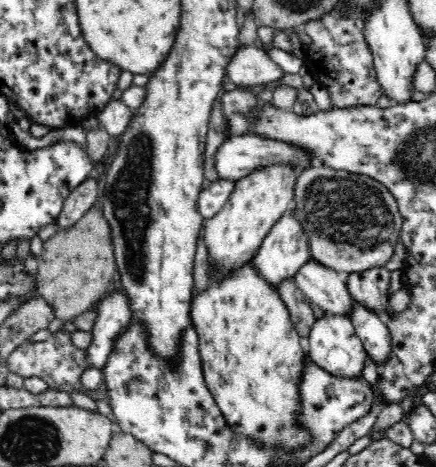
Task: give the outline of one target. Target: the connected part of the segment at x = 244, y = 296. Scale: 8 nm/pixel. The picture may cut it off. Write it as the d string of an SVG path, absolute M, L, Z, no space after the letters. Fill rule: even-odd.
M210 256L207 261L207 286L204 290L193 293L189 311L191 325L197 332L199 355L207 387L233 431L248 435L256 443L299 449L303 443L311 441L311 434L305 426L293 422L293 413L301 407L297 385L304 369L305 352L299 343L300 335L291 322L289 310L277 288L257 271L253 261L237 267L227 267L227 271L221 273L214 267Z

